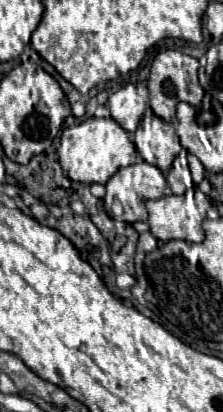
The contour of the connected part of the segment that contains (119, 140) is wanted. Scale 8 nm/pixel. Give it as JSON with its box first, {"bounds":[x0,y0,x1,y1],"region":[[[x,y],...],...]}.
{"bounds":[58,117,138,183],"region":[[[90,117],[74,127],[66,127],[62,131],[62,143],[58,149],[58,160],[62,171],[72,181],[80,183],[106,183],[120,167],[128,167],[136,163],[138,153],[128,133],[114,119],[96,119]]]}

